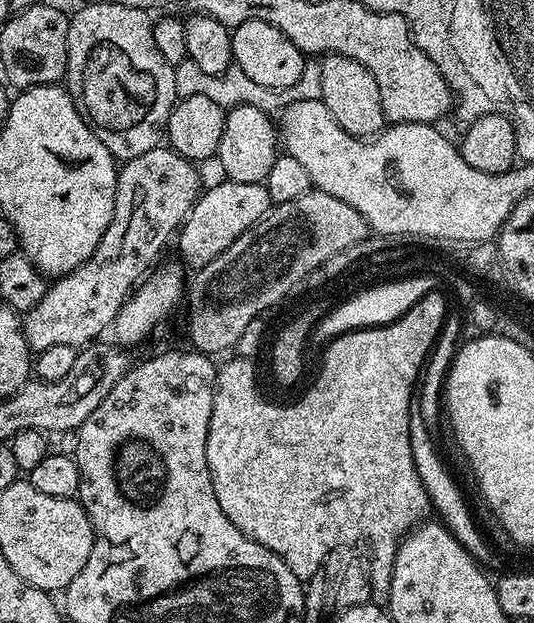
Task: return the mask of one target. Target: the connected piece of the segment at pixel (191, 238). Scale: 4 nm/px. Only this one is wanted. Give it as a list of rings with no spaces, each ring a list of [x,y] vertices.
[[[226,179],[220,180],[220,185],[215,185],[212,189],[204,188],[195,201],[195,206],[187,212],[187,218],[177,230],[177,241],[179,237],[179,253],[183,256],[183,261],[190,267],[208,265],[225,247],[229,247],[242,233],[249,227],[256,225],[259,220],[267,214],[267,210],[272,208],[271,196],[267,193],[266,184],[260,183],[237,183]]]

